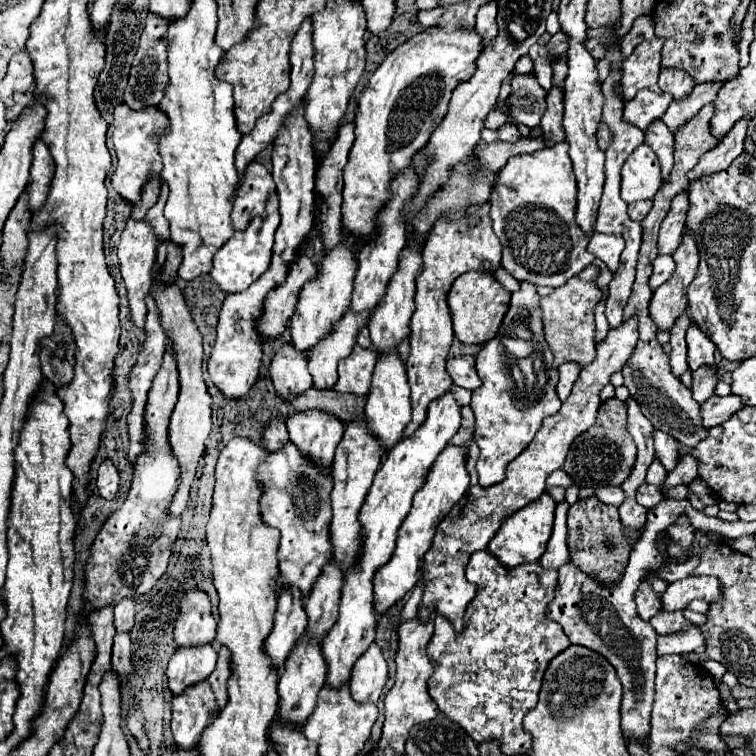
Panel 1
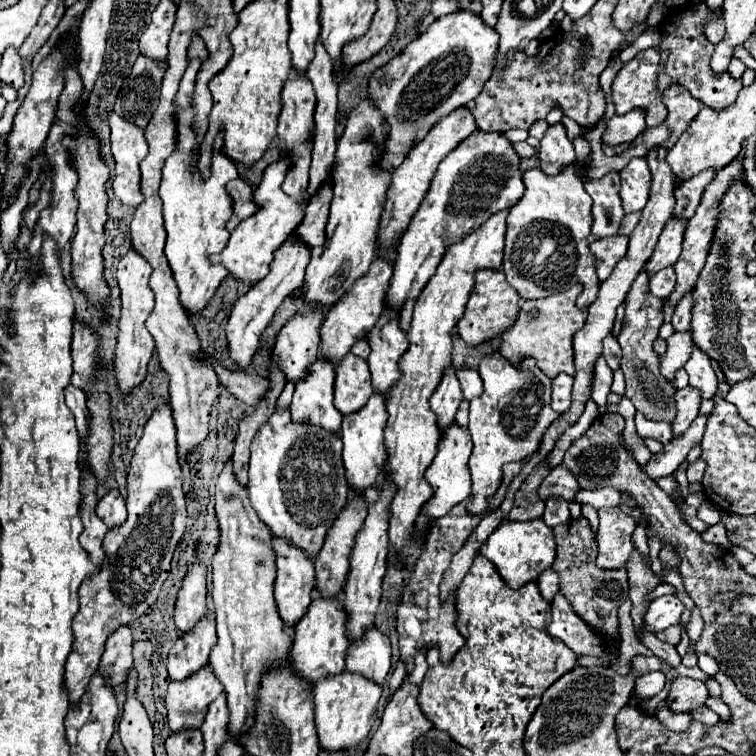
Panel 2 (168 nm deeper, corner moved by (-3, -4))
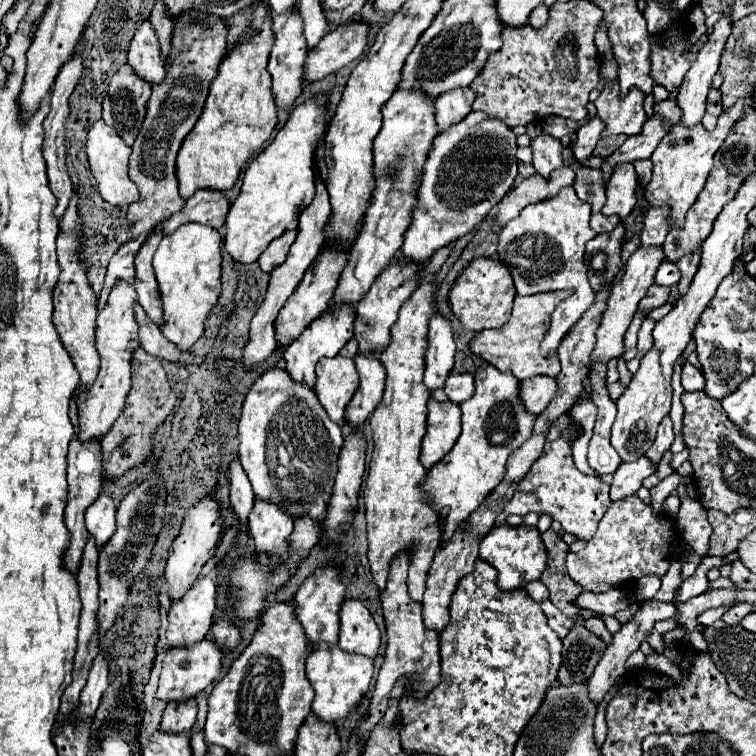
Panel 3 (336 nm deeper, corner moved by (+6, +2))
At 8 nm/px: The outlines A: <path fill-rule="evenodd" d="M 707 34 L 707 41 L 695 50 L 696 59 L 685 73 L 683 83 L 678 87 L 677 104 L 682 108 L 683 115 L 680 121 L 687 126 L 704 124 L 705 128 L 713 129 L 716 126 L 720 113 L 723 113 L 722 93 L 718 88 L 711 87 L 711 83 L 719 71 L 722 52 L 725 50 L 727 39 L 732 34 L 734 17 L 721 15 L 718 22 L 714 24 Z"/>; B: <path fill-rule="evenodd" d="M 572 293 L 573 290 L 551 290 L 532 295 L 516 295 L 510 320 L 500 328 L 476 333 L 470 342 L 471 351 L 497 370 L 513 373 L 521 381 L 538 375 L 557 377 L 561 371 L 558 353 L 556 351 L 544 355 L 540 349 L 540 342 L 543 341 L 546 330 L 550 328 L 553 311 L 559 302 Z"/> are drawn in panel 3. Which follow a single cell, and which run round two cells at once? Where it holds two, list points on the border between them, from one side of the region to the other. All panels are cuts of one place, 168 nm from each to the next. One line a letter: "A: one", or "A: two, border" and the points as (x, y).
A: two, border (710, 86), (705, 98), (705, 110), (700, 119), (701, 122)
B: one

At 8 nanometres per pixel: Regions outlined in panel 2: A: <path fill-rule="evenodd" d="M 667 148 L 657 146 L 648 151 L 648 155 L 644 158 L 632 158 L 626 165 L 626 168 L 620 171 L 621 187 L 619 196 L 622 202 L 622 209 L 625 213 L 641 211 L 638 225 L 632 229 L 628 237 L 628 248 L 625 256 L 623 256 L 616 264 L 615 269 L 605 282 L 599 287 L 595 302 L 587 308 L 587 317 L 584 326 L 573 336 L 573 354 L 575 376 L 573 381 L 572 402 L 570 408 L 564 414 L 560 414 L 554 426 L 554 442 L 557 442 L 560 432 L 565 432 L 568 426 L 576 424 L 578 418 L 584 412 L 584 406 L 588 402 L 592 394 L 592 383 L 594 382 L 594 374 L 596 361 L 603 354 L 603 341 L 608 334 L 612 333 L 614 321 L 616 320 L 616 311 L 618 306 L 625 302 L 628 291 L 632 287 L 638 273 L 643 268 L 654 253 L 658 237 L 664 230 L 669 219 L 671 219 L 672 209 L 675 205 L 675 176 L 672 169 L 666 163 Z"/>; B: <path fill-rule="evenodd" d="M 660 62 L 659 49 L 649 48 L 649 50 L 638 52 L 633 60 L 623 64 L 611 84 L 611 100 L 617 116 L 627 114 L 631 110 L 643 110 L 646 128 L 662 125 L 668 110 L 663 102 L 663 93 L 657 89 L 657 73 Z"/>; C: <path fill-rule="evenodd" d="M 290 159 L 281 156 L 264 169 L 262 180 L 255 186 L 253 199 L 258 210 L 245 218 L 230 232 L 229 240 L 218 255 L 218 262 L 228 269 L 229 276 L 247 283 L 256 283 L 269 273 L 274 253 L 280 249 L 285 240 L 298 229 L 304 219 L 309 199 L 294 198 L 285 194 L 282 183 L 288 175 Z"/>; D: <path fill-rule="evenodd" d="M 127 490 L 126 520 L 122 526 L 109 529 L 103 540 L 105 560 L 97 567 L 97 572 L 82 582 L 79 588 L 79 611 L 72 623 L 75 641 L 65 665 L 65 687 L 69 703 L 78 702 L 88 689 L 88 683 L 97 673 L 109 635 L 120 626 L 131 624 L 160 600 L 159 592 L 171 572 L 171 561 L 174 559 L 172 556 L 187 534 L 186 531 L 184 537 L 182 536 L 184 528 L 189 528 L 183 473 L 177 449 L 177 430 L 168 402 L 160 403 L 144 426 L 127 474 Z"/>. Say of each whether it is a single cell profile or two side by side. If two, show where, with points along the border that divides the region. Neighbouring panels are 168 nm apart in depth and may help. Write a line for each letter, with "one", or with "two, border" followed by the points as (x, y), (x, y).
A: two, border (645, 157), (651, 179), (649, 194), (641, 211)
B: one
C: one
D: one

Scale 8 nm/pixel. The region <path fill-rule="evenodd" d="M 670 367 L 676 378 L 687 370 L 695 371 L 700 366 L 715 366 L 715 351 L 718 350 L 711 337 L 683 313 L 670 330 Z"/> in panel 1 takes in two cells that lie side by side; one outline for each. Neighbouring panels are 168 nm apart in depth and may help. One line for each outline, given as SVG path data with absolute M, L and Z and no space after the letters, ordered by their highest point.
M683 313L670 330L671 354L669 355L670 367L676 378L685 374L689 369L688 349L686 333L691 325L692 319L688 313Z
M695 321L691 322L686 333L689 369L695 371L700 366L715 366L715 351L718 350L711 337L706 335L705 331L696 325Z

